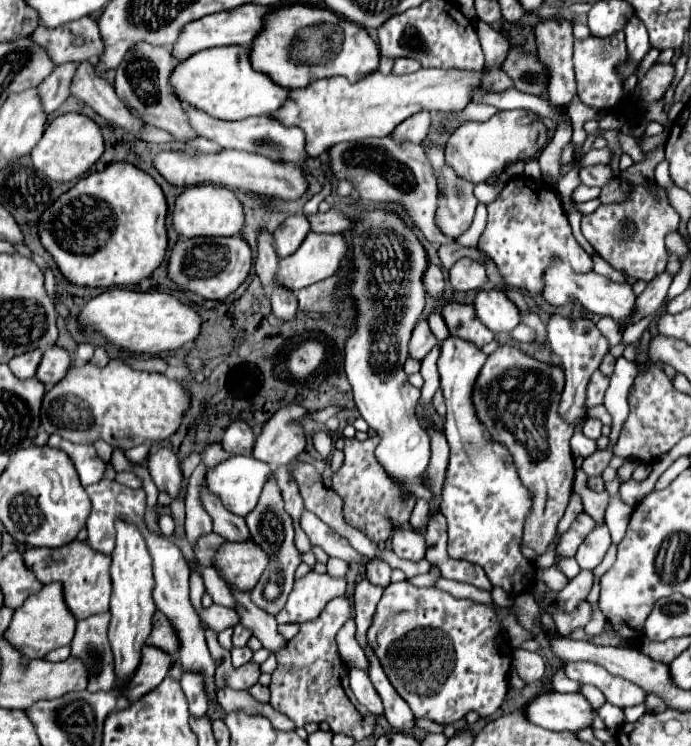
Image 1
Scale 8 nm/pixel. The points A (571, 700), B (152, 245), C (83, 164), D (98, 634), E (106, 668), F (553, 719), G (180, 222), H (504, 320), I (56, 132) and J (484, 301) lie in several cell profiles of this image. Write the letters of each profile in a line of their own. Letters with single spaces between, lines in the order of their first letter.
A F
B
C I
D E
G
H J

